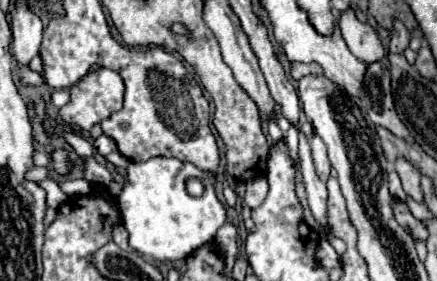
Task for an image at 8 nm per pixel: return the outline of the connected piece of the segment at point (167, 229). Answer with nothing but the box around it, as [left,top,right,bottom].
[116,158,226,262]

